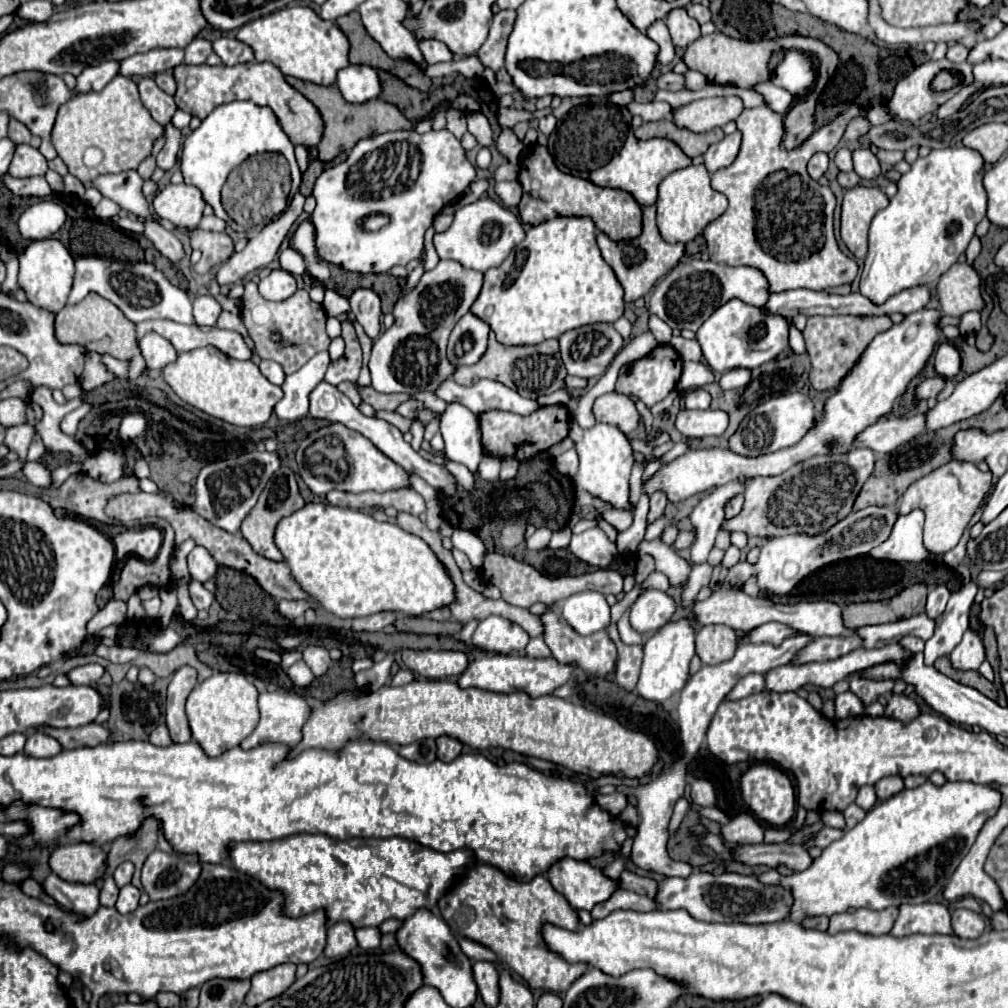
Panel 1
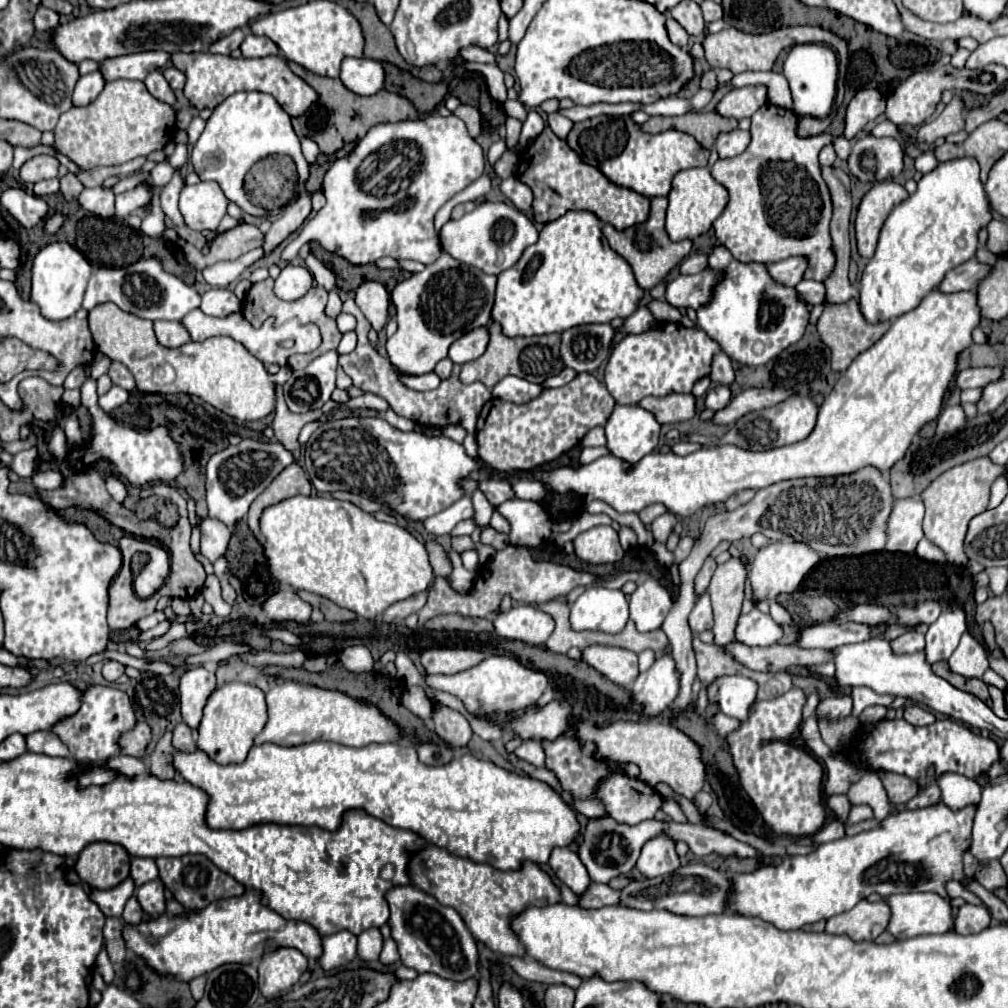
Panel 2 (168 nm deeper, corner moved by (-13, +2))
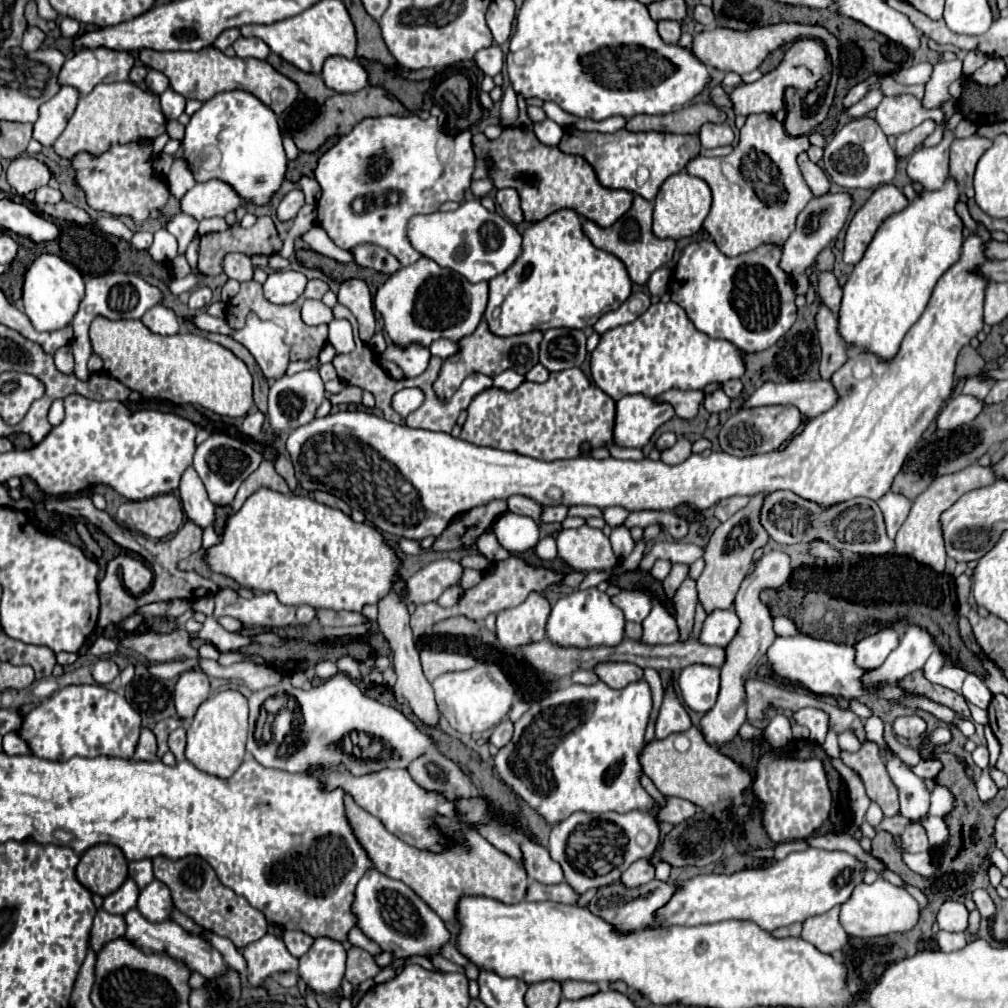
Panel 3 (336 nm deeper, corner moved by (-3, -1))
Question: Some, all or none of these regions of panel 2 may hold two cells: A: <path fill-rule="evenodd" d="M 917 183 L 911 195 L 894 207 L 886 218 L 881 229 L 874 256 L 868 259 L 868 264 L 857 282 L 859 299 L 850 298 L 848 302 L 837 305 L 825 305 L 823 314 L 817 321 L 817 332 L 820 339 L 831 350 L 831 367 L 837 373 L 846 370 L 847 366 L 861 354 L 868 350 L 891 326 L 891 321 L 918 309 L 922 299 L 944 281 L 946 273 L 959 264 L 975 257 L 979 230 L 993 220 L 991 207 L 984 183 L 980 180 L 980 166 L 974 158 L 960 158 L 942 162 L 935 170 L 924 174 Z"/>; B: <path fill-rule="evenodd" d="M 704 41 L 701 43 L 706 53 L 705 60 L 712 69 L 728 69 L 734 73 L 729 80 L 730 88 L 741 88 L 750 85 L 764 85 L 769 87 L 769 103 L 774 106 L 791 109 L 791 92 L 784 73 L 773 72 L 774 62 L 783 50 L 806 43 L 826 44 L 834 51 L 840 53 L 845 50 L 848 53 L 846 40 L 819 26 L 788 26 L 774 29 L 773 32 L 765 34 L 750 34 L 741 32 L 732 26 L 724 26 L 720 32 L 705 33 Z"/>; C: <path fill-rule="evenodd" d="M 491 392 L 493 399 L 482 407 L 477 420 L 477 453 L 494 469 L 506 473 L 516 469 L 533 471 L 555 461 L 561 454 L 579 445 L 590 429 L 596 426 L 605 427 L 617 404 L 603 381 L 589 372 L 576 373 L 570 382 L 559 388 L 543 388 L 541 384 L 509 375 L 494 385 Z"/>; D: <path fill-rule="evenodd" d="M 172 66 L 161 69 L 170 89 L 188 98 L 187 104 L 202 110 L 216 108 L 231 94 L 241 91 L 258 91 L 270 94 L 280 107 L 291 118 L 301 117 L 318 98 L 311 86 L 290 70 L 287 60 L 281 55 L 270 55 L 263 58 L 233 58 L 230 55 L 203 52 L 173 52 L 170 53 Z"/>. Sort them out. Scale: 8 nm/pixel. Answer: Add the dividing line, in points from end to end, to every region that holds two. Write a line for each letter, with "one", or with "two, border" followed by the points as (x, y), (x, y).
A: two, border (858, 300), (859, 311), (872, 324), (884, 320), (890, 321)
B: two, border (771, 70), (747, 70), (734, 75)
C: two, border (543, 388), (538, 395), (522, 403), (493, 398)
D: two, border (172, 66), (179, 69), (185, 77), (181, 93)

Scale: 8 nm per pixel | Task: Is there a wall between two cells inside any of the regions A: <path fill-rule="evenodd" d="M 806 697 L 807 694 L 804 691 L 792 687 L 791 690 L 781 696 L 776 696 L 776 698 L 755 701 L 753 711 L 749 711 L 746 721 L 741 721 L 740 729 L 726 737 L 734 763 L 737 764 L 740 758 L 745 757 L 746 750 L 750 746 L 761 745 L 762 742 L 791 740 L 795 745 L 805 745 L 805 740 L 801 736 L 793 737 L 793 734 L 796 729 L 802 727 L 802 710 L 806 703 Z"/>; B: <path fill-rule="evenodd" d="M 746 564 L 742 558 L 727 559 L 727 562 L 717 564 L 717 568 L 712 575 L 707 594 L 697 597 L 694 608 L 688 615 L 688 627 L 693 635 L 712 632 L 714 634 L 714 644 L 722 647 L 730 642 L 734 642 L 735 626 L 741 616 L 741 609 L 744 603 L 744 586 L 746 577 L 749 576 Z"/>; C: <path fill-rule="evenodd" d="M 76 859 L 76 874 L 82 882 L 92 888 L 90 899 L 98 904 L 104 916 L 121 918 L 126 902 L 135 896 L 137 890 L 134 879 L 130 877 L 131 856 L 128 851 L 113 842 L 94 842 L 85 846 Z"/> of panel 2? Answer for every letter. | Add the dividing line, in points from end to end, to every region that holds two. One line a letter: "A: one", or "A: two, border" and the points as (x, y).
A: one
B: two, border (707, 592), (712, 609), (711, 631)
C: two, border (129, 877), (107, 889), (92, 889)

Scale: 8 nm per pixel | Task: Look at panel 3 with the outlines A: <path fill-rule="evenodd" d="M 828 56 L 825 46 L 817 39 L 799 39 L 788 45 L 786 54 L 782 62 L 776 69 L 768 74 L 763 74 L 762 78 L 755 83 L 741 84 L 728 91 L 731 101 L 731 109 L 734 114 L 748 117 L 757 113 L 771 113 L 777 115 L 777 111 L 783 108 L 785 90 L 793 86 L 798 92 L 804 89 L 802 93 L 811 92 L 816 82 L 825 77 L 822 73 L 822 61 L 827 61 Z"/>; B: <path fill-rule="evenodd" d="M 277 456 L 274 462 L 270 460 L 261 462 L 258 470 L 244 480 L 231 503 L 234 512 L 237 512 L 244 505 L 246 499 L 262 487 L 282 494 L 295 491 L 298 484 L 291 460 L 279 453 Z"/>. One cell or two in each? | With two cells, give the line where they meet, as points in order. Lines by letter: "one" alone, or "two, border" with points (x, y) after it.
A: one
B: two, border (273, 462), (275, 470), (283, 478), (291, 491)

